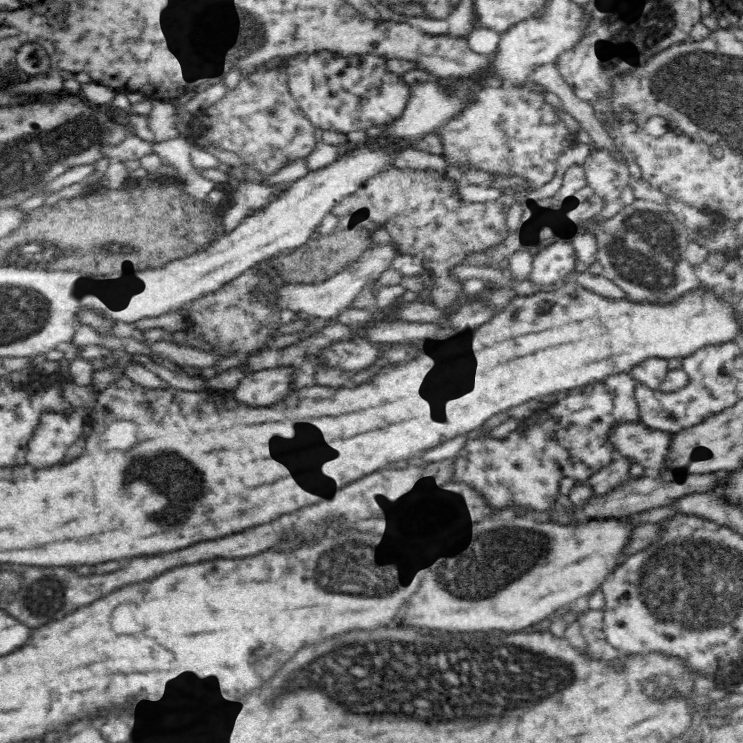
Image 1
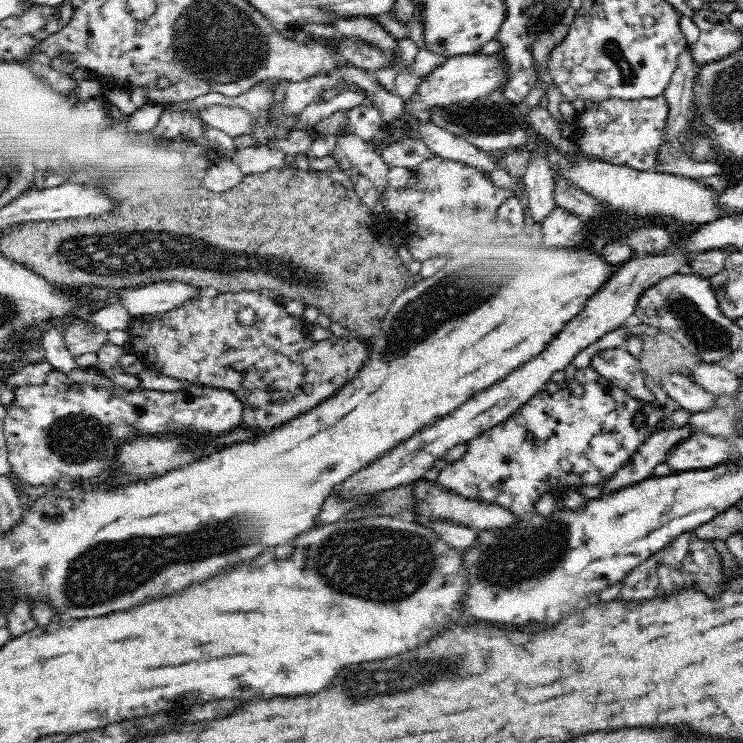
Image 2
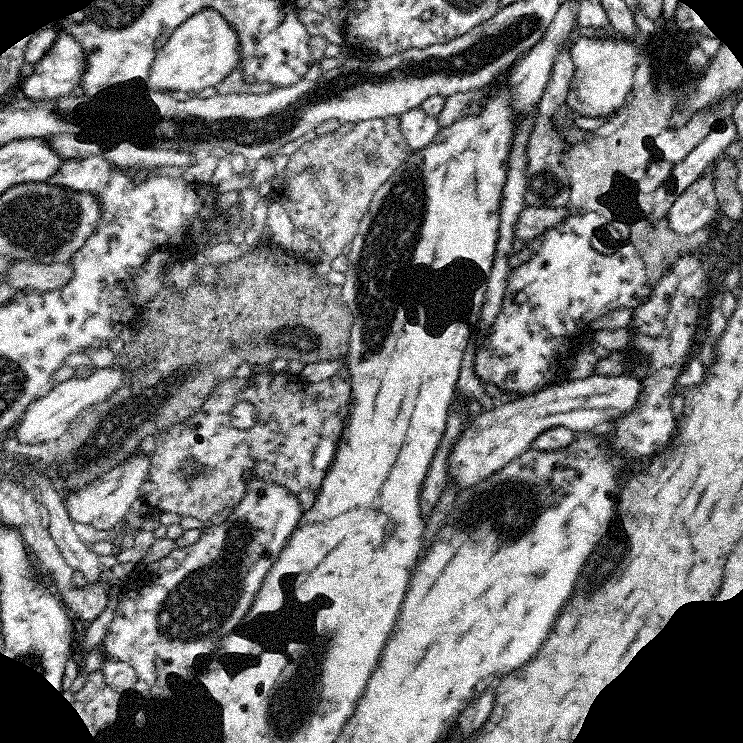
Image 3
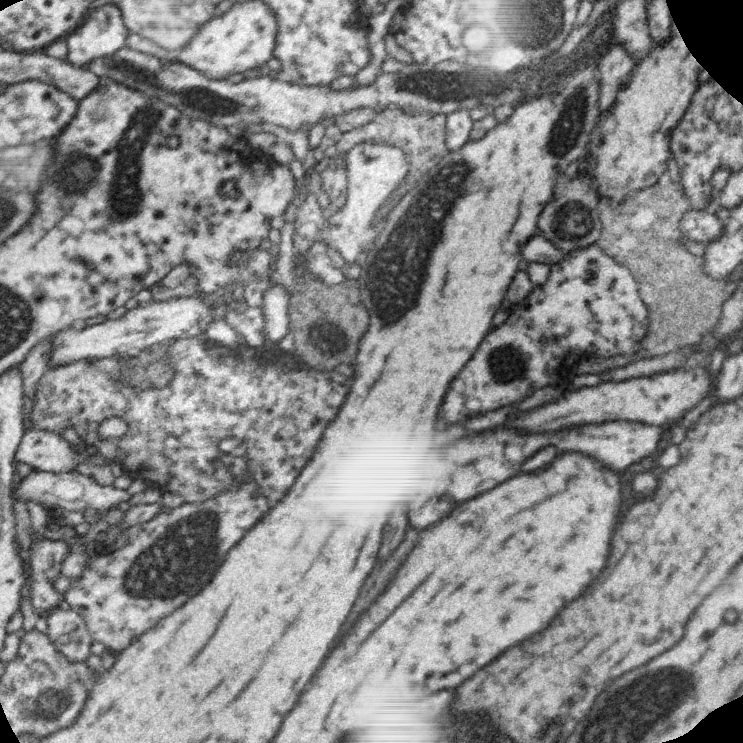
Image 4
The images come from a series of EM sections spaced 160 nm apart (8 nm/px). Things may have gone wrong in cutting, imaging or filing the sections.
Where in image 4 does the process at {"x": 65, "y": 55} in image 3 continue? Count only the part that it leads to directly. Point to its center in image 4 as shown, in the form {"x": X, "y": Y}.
{"x": 105, "y": 32}

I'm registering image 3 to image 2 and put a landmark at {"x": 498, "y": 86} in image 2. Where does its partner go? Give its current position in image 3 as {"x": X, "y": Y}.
{"x": 286, "y": 71}

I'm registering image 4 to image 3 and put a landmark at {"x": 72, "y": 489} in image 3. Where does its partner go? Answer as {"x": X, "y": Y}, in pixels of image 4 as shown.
{"x": 56, "y": 435}

